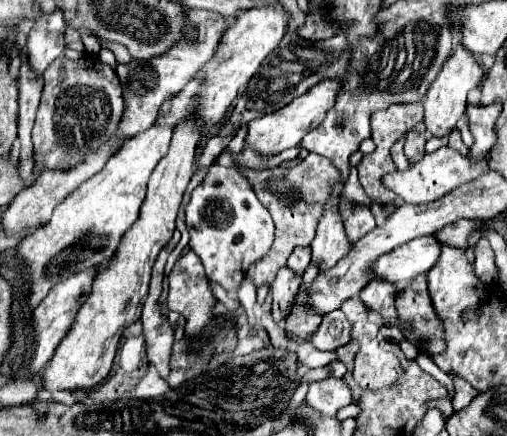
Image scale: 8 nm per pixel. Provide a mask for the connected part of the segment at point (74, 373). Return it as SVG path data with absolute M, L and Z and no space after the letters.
M177 127L177 131L173 131L173 143L161 163L157 163L149 179L145 207L141 207L139 219L125 233L117 255L113 255L107 267L93 281L93 291L85 301L85 307L81 307L81 311L77 313L73 331L65 335L51 363L45 367L43 387L47 391L93 389L109 375L117 351L117 341L121 339L123 331L141 317L141 309L149 291L151 267L159 251L173 237L175 217L187 183L193 175L195 149L199 139L201 135L193 135L193 127Z

